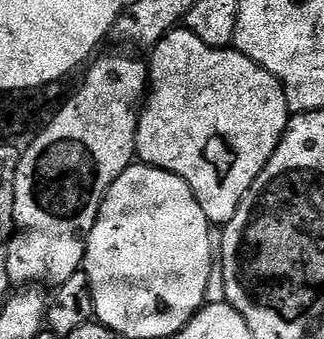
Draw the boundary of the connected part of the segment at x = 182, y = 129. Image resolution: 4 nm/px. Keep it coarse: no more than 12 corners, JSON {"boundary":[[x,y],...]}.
{"boundary":[[185,28],[148,58],[137,157],[225,227],[292,115]]}

